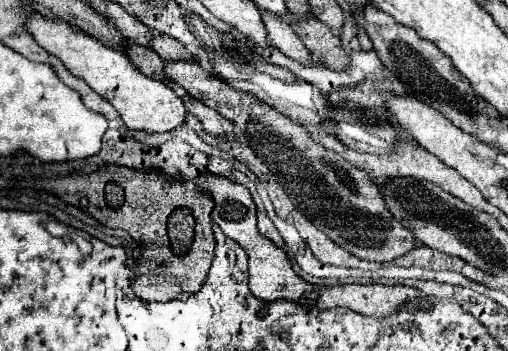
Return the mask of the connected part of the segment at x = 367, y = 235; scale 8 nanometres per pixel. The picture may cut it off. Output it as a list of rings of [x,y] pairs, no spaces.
[[[168,60],[164,74],[180,84],[190,96],[232,120],[236,130],[250,138],[250,148],[278,178],[294,206],[346,252],[362,260],[390,262],[416,246],[416,238],[386,210],[376,182],[366,172],[346,162],[340,154],[318,144],[290,118],[262,104],[254,96],[232,88],[222,78],[210,74],[198,60]]]

